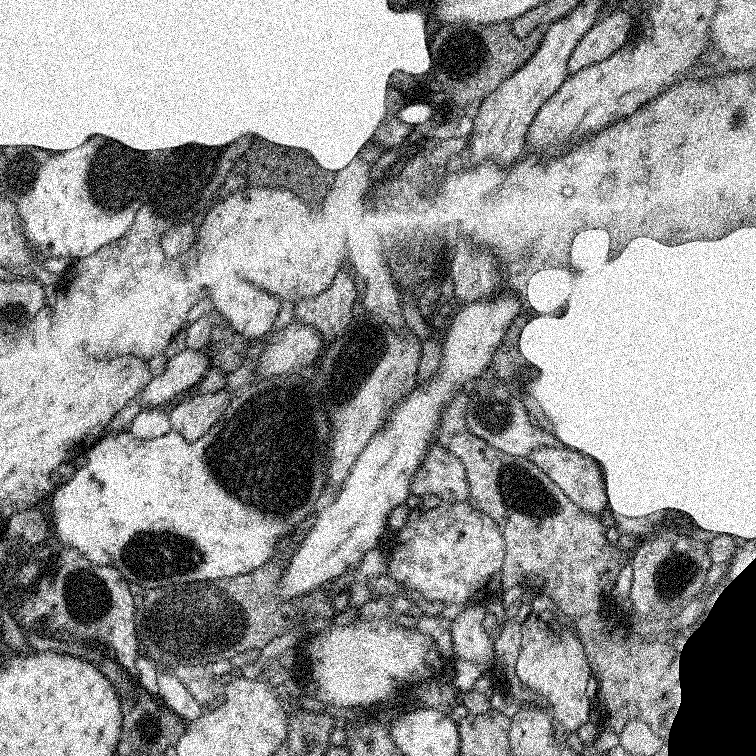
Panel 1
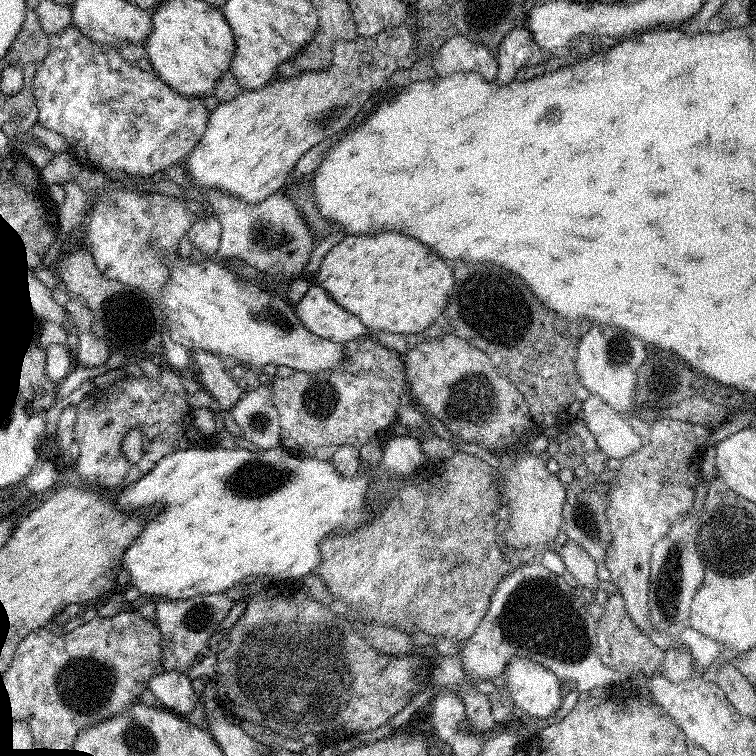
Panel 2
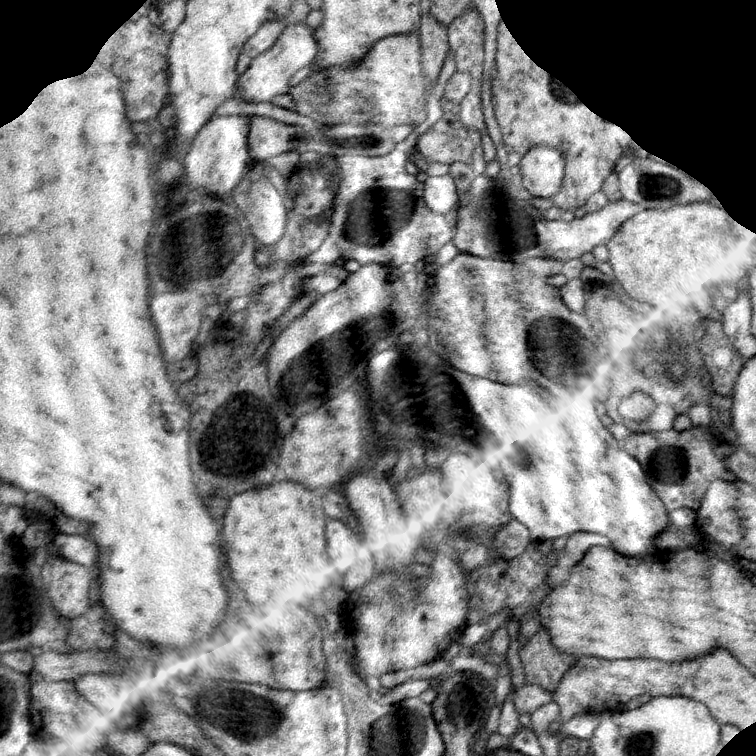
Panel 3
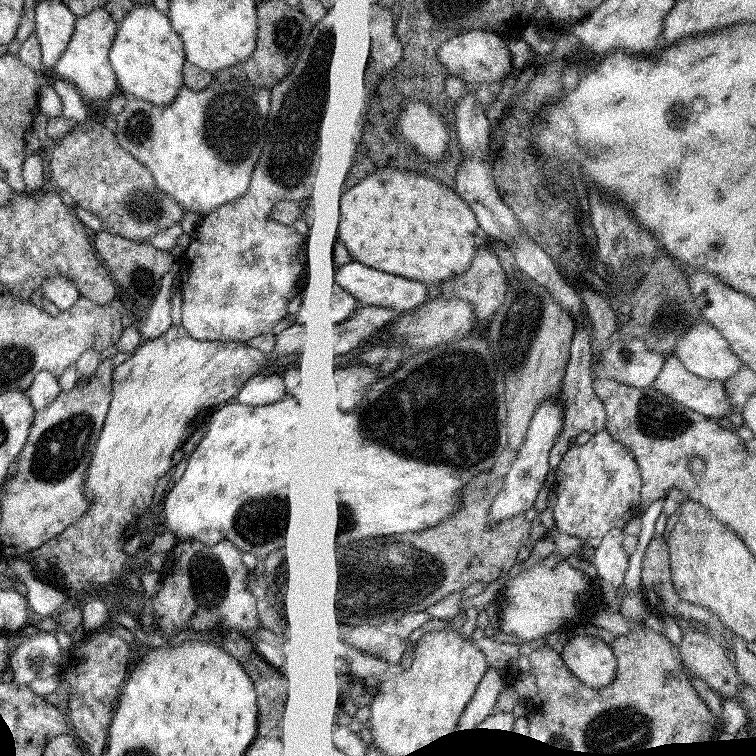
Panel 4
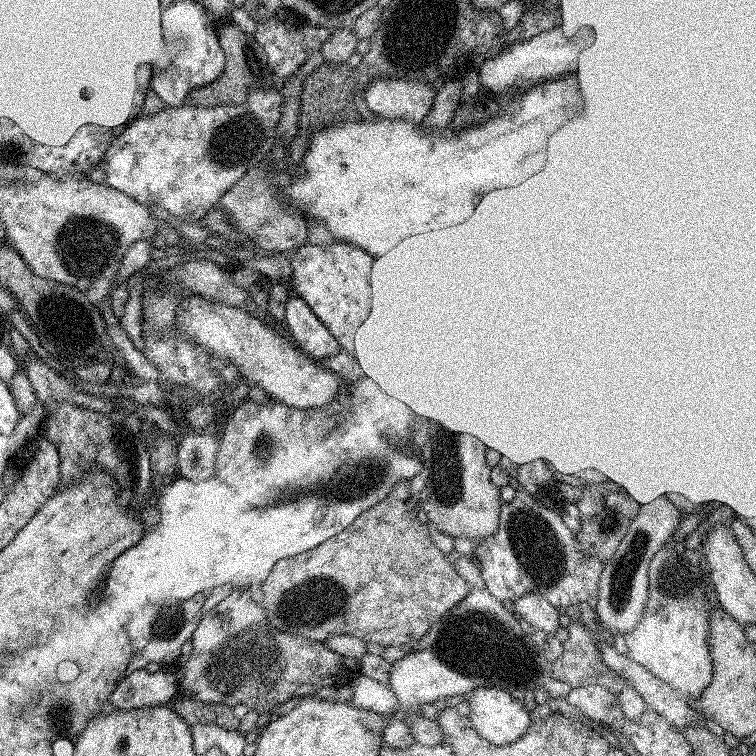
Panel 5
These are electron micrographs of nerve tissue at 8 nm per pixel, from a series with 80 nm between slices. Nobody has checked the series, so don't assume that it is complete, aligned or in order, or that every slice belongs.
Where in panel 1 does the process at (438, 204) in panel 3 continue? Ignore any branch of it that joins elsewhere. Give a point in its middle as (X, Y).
(470, 642)

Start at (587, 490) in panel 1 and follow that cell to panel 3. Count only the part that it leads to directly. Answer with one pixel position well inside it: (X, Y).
(261, 205)

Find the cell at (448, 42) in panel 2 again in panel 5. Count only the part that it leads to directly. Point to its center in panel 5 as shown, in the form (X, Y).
(396, 100)

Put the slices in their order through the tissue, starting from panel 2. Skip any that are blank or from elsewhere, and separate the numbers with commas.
2, 5, 3, 4, 1

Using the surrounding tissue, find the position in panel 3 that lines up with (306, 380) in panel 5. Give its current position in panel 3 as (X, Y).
(378, 517)

